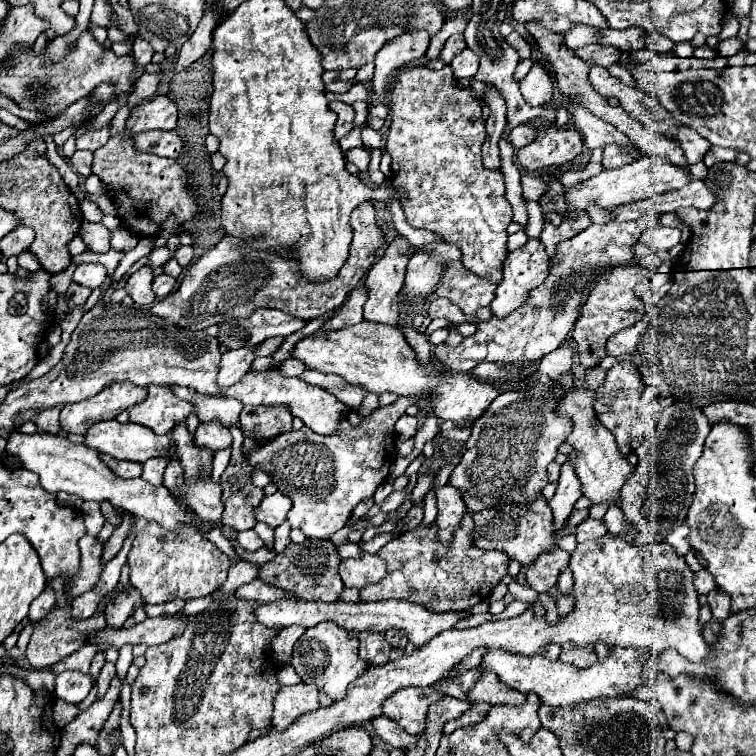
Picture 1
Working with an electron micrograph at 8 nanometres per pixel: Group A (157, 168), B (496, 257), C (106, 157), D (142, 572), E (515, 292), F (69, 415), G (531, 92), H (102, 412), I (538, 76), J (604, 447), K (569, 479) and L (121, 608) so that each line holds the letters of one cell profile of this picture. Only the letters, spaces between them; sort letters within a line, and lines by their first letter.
A C
B
D
E
F H
G I
J
K
L

